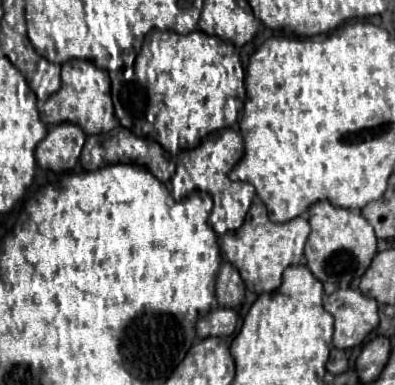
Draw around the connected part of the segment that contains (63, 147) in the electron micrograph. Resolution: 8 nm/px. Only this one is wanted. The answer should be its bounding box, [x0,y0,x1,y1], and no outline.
[36,123,86,171]

